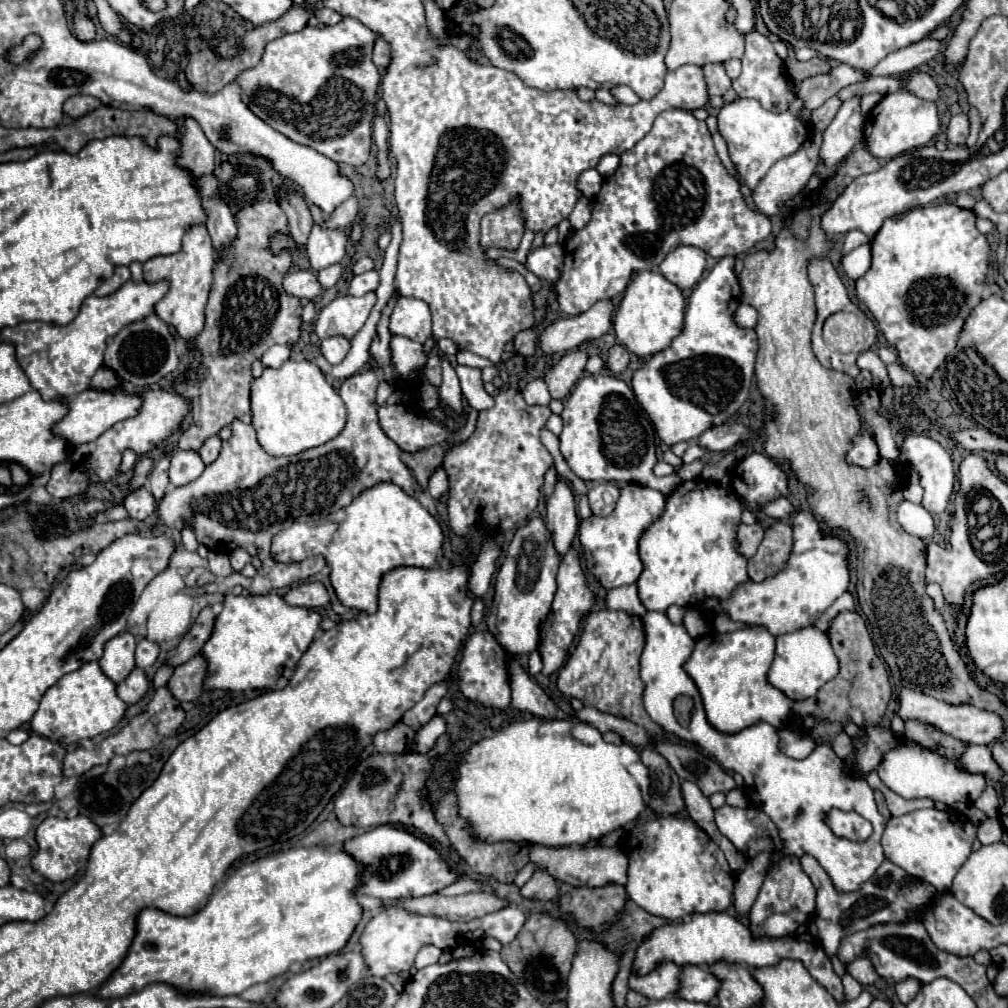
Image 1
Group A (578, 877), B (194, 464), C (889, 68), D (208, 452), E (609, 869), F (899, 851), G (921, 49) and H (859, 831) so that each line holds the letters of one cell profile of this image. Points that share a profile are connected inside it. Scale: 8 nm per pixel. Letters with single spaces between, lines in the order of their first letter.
A E
B
C G
D
F
H

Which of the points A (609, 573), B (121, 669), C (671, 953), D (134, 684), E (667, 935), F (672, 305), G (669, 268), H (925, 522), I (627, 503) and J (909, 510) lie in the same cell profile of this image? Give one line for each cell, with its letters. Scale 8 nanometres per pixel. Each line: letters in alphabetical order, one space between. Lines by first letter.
A I
B
C E
D
F
G
H J

